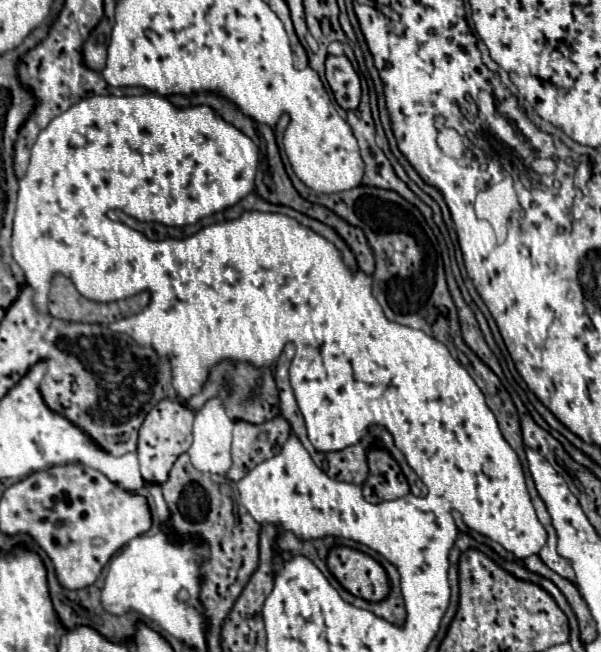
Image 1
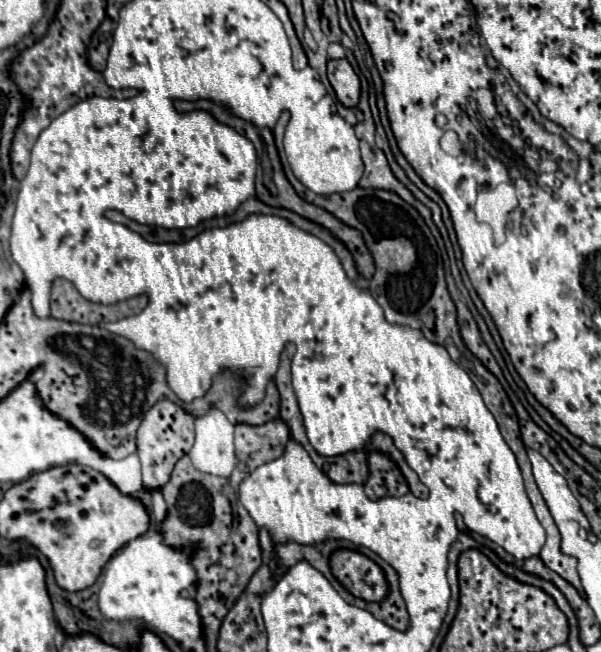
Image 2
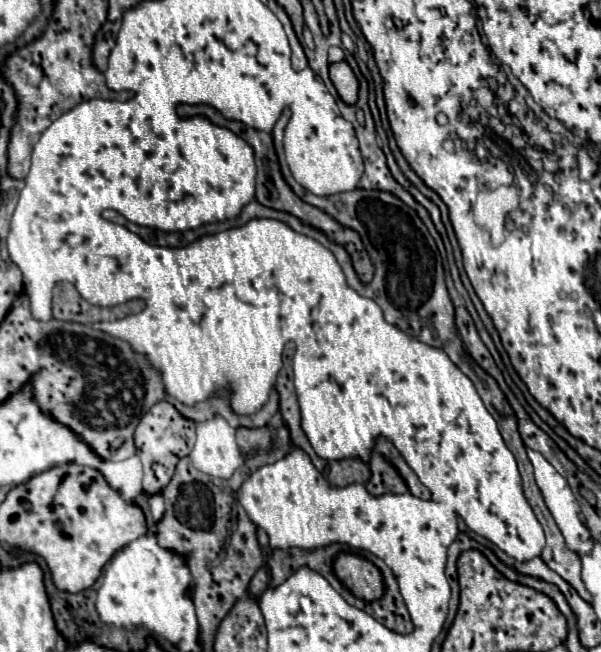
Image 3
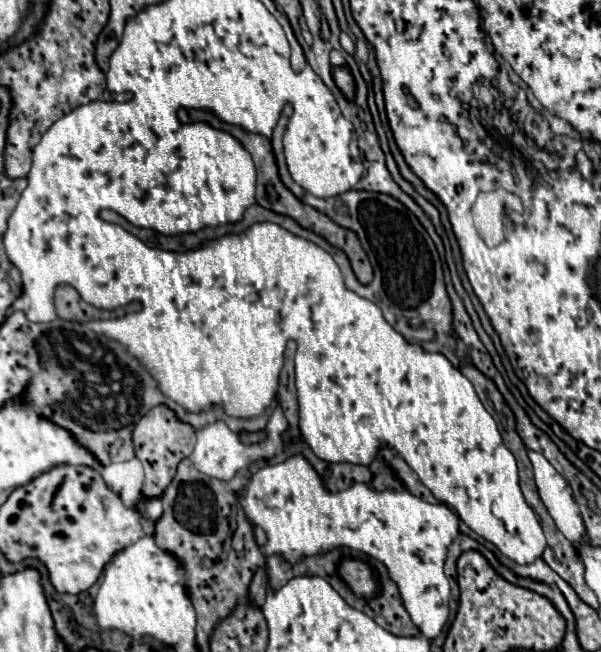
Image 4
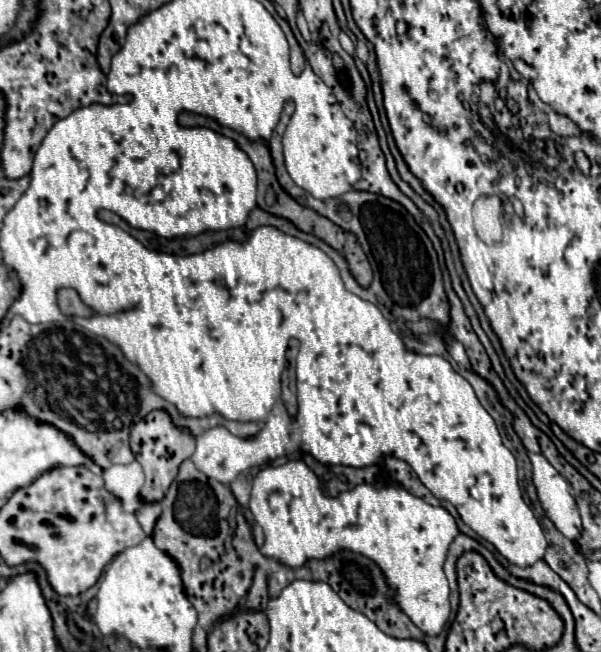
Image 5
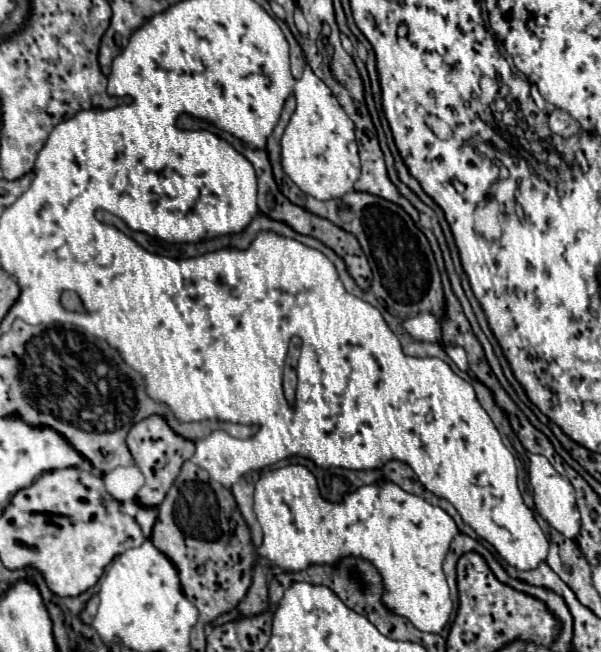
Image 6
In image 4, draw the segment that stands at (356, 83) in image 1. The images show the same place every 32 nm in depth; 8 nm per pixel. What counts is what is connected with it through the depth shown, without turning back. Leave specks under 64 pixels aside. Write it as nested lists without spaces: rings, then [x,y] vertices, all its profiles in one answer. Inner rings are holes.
[[[334,68],[334,80],[348,100],[354,100],[354,80],[348,68]]]

